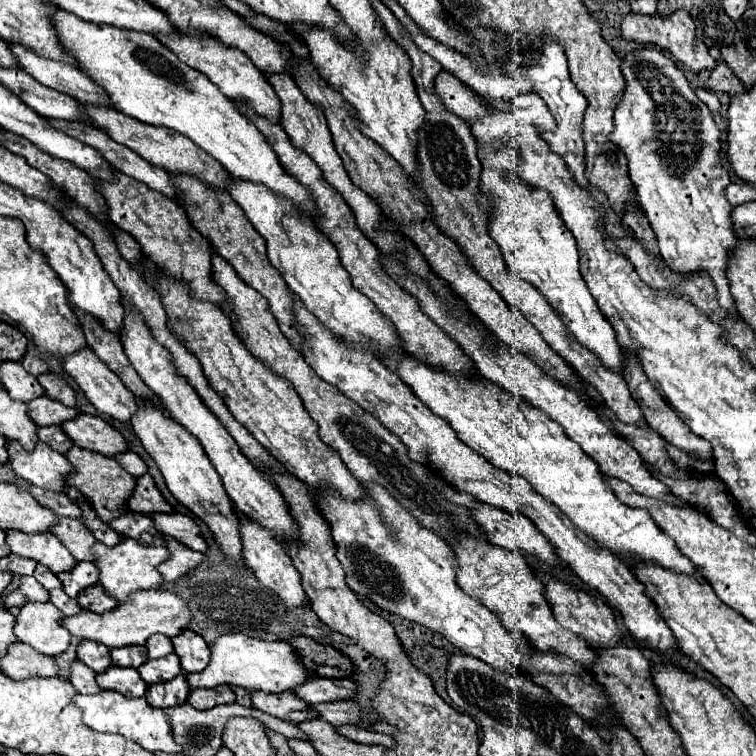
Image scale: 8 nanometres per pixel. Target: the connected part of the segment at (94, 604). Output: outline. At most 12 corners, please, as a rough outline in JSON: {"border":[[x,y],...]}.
{"border":[[100,585],[78,595],[82,609],[106,613],[118,605]]}

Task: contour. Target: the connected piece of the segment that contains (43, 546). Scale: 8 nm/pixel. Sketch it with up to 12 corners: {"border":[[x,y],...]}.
{"border":[[6,531],[12,553],[52,573],[70,571],[76,559],[50,531]]}

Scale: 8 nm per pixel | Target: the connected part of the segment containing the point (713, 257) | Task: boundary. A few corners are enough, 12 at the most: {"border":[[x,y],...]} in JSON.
{"border":[[622,59],[610,139],[660,257],[726,277],[720,131],[676,63]]}

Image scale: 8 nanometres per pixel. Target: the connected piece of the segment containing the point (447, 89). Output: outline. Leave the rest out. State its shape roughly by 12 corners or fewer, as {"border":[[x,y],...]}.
{"border":[[448,71],[436,77],[446,109],[464,121],[488,113]]}

